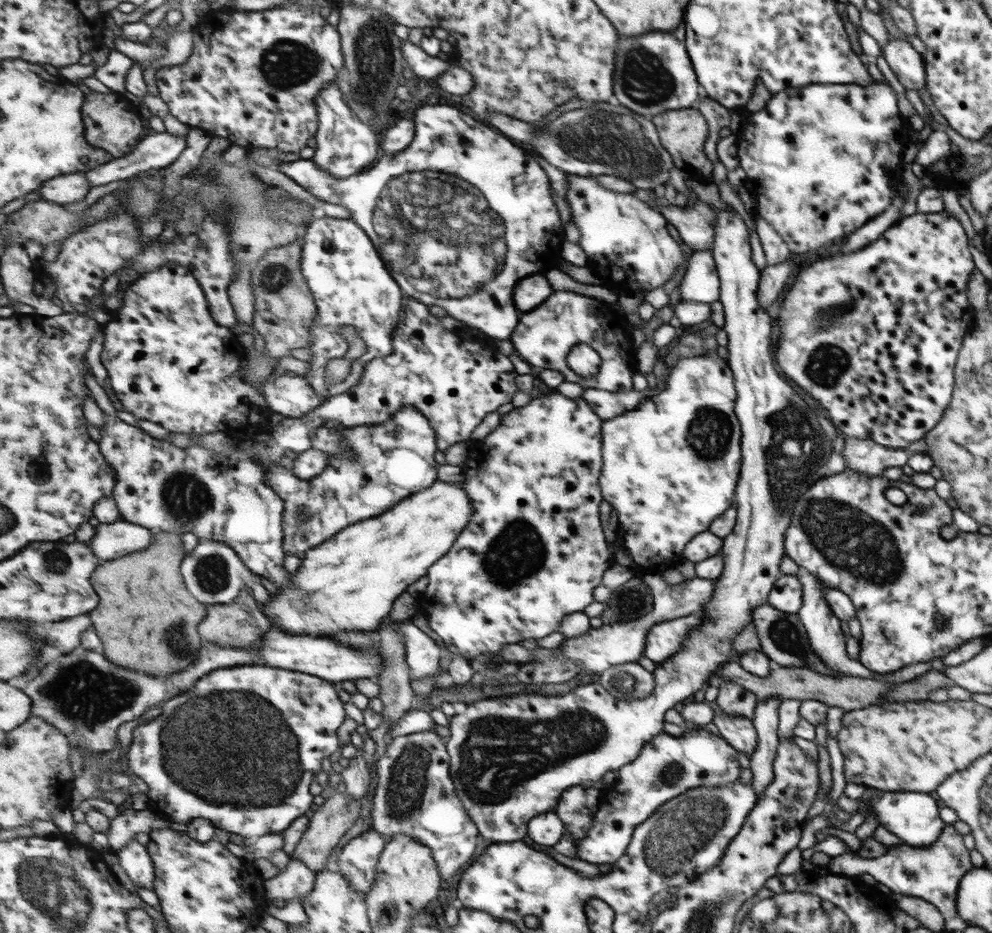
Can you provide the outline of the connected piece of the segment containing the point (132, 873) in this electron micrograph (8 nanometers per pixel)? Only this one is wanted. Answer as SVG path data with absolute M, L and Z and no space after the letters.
M136 839L129 842L121 852L117 853L120 864L136 888L145 888L155 892L156 870L149 852L141 842Z

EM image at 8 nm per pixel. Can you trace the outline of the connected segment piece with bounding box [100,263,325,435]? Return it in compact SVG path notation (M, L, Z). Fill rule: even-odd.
M171 263L138 278L124 292L122 307L102 327L104 350L100 356L108 372L111 388L126 413L139 420L150 420L170 432L209 434L238 431L253 421L255 406L267 408L291 418L301 418L319 410L325 398L313 388L305 376L269 376L264 385L256 387L243 376L245 348L236 329L220 325L211 314L202 284L190 268Z

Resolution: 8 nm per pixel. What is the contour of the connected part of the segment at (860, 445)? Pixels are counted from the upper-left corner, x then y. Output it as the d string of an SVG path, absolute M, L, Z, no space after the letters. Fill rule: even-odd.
M846 437L840 456L845 470L863 472L865 476L880 475L885 468L901 468L908 459L904 449L887 448L871 439Z

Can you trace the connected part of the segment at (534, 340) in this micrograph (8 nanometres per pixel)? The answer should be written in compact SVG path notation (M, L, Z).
M555 292L537 307L535 312L520 314L521 322L510 340L516 352L529 365L563 372L563 380L571 382L571 370L565 366L567 352L577 344L587 344L601 358L599 372L587 378L581 388L599 388L607 392L631 390L631 372L635 372L636 352L634 350L635 329L629 332L625 316L613 308L613 303L604 303L591 297L579 296L573 292Z

